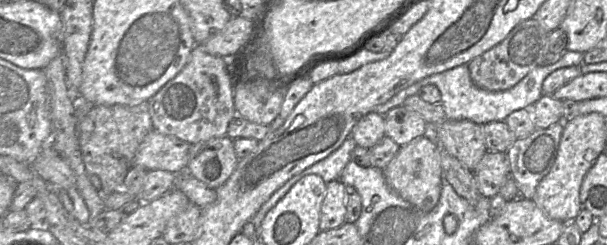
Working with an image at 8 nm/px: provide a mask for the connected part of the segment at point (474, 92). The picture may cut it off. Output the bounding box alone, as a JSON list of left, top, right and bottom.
[376,51,583,125]

